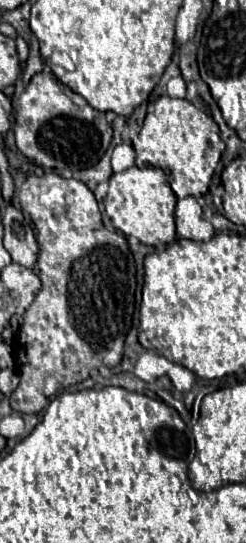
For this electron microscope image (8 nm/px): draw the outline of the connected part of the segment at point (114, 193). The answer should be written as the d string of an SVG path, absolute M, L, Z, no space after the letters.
M131 167L123 173L115 173L109 181L107 197L103 199L105 215L111 219L111 225L127 237L137 237L143 245L167 245L175 235L175 203L177 197L169 187L167 175L157 167Z

